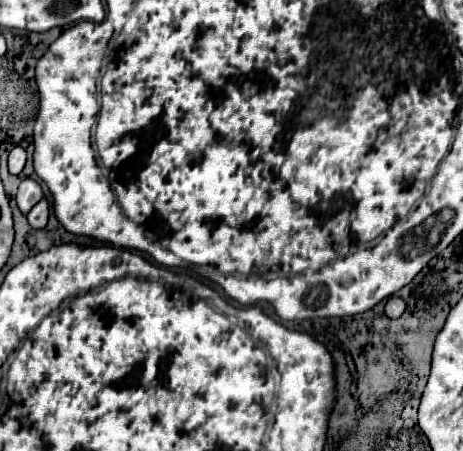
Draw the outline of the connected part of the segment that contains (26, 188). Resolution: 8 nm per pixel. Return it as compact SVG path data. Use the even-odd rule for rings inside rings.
M24 179L20 183L18 195L16 195L16 203L22 209L22 213L28 213L40 199L42 199L42 187L40 187L40 183L36 183L34 179Z

